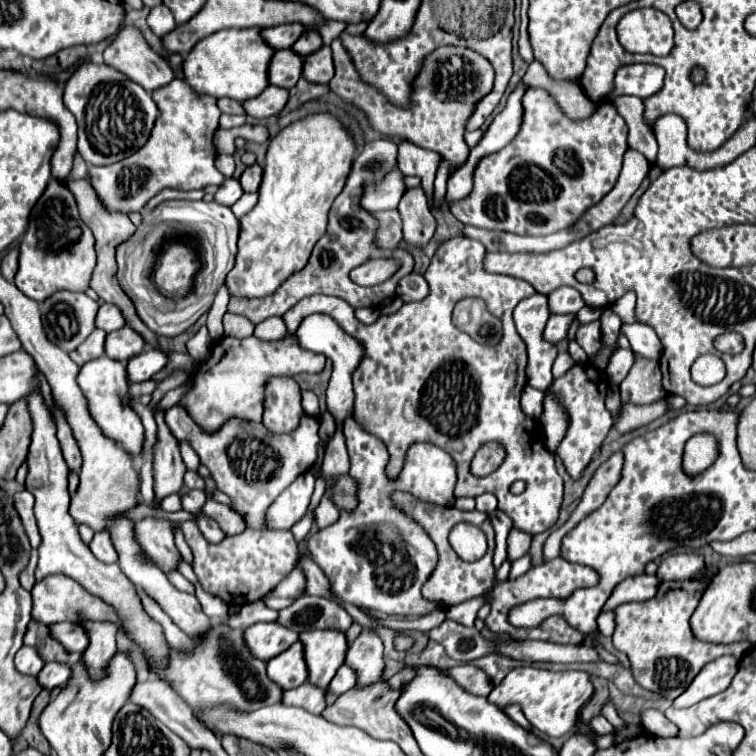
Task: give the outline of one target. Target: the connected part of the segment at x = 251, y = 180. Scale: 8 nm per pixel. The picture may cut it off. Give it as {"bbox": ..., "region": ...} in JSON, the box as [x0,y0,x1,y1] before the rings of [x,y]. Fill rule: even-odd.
{"bbox":[241,164,263,192],"region":[[[259,164],[247,166],[245,172],[241,174],[241,186],[245,188],[245,192],[257,192],[259,184],[261,184],[261,176],[263,176],[263,168]]]}

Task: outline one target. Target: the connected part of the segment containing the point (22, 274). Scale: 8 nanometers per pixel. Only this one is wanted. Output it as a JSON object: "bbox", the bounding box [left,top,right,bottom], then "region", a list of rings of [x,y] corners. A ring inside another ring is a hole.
{"bbox":[15,178,97,302],"region":[[[53,178],[41,200],[35,204],[29,218],[29,228],[21,240],[15,286],[35,302],[45,302],[59,290],[85,292],[97,264],[93,244],[93,232],[81,220],[73,194],[65,184]]]}

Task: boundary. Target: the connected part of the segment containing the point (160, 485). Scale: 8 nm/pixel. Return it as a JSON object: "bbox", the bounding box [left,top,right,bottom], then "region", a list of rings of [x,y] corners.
{"bbox":[153,412,185,508],"region":[[[163,412],[155,414],[157,422],[157,444],[155,444],[155,460],[153,460],[153,470],[155,470],[155,504],[157,508],[161,506],[161,500],[169,494],[179,494],[183,490],[183,474],[185,474],[185,464],[181,460],[181,454],[177,452],[177,438],[169,432]]]}

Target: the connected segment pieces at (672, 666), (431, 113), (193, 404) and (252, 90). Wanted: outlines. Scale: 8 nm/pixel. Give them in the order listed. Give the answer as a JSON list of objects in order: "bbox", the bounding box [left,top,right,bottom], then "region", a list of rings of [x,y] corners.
[{"bbox":[613,578,753,700],"region":[[[705,578],[683,580],[683,582],[661,582],[655,598],[647,602],[629,602],[615,608],[617,612],[617,628],[613,632],[613,646],[619,652],[627,652],[631,674],[639,686],[645,690],[657,692],[669,700],[675,700],[683,694],[697,672],[711,660],[719,656],[735,656],[737,660],[753,646],[749,642],[735,644],[707,644],[693,636],[689,618],[695,612],[705,588]]]},{"bbox":[329,38,495,164],"region":[[[339,38],[335,40],[333,62],[335,62],[335,76],[329,82],[329,88],[337,96],[359,106],[367,114],[371,126],[377,132],[385,136],[407,138],[415,146],[433,150],[455,164],[463,164],[467,160],[469,148],[463,140],[465,124],[473,114],[473,106],[477,106],[477,100],[481,100],[493,90],[495,74],[491,62],[485,56],[463,46],[435,48],[431,54],[425,56],[423,66],[417,78],[413,80],[413,96],[409,98],[407,108],[399,108],[391,104],[383,94],[379,94],[373,86],[365,84],[359,78],[359,72]]]},{"bbox":[179,334,325,434],"region":[[[287,334],[281,340],[275,342],[265,342],[259,340],[255,336],[249,338],[233,338],[233,336],[223,336],[221,340],[217,340],[212,346],[211,356],[197,366],[197,370],[191,374],[189,384],[191,388],[183,394],[183,398],[179,400],[179,404],[187,410],[187,414],[195,420],[195,424],[205,430],[207,434],[215,434],[223,428],[225,422],[229,422],[231,418],[239,418],[239,420],[253,420],[253,422],[261,422],[263,416],[263,402],[265,402],[265,384],[267,380],[271,380],[273,376],[295,376],[299,372],[321,372],[325,366],[325,356],[305,350],[299,342],[297,336]]]},{"bbox":[183,28,275,102],"region":[[[259,28],[219,30],[195,44],[195,48],[183,62],[183,72],[189,86],[199,94],[209,94],[215,98],[227,96],[245,102],[249,98],[255,98],[269,86],[267,72],[273,54],[275,50],[261,38]]]}]

